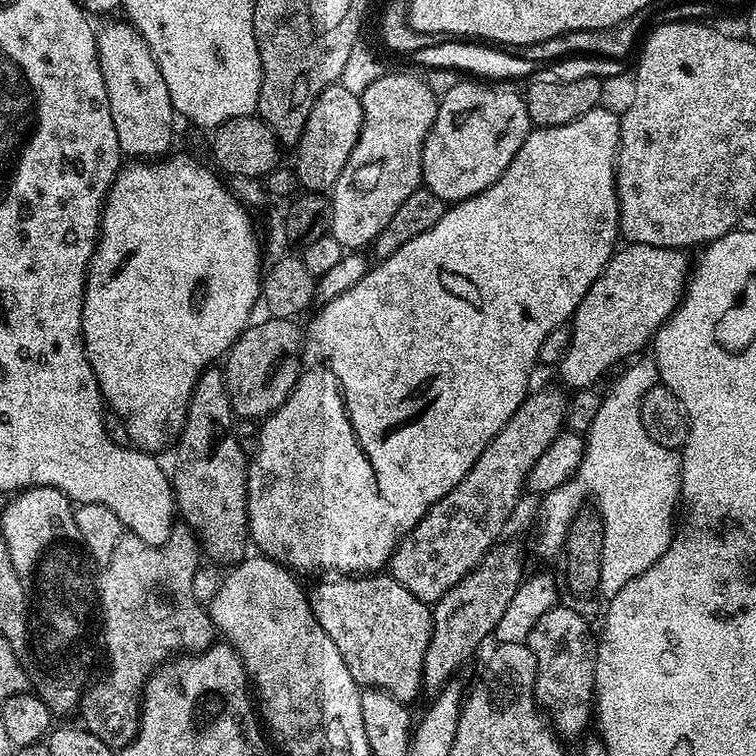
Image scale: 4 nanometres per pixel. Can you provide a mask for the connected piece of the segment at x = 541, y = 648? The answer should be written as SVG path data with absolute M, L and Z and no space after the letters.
M560 607L547 608L531 621L532 629L526 643L536 659L536 681L532 694L557 737L579 737L594 716L598 640L594 628L592 632L591 626L574 609Z

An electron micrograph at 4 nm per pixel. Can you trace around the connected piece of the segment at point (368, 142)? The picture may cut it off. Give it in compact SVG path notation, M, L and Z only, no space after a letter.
M385 71L374 82L370 82L370 86L366 86L366 90L359 98L360 105L362 106L362 114L364 115L362 130L358 134L358 142L354 146L354 150L350 154L350 158L342 170L342 174L338 174L338 182L334 182L334 186L330 190L330 235L334 238L338 238L338 242L346 250L367 249L372 241L376 239L376 235L390 222L390 218L394 218L394 210L398 210L398 206L402 206L402 202L406 202L406 198L410 198L410 194L414 194L414 190L421 187L422 177L420 171L422 170L424 140L428 137L428 132L432 128L438 103L438 97L430 90L427 79L425 79L423 75L411 76L408 72Z

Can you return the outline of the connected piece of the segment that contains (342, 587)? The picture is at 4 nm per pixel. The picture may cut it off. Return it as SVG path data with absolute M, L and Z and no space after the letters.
M336 574L331 578L320 578L313 588L307 589L310 610L318 618L318 626L326 630L330 642L338 646L350 678L361 689L377 688L390 694L406 706L422 692L424 679L422 666L426 658L426 646L430 646L432 637L432 608L423 604L406 586L399 584L390 574Z

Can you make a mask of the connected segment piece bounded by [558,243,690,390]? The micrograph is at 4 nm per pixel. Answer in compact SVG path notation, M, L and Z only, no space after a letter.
M629 243L613 252L610 262L604 267L602 274L598 274L570 321L570 346L558 365L560 376L565 380L563 383L569 389L593 387L597 383L596 379L603 372L610 371L619 360L627 361L640 354L635 352L640 352L643 348L645 351L649 347L652 337L672 317L672 311L684 299L684 290L688 286L690 275L688 256L687 251L678 248Z

